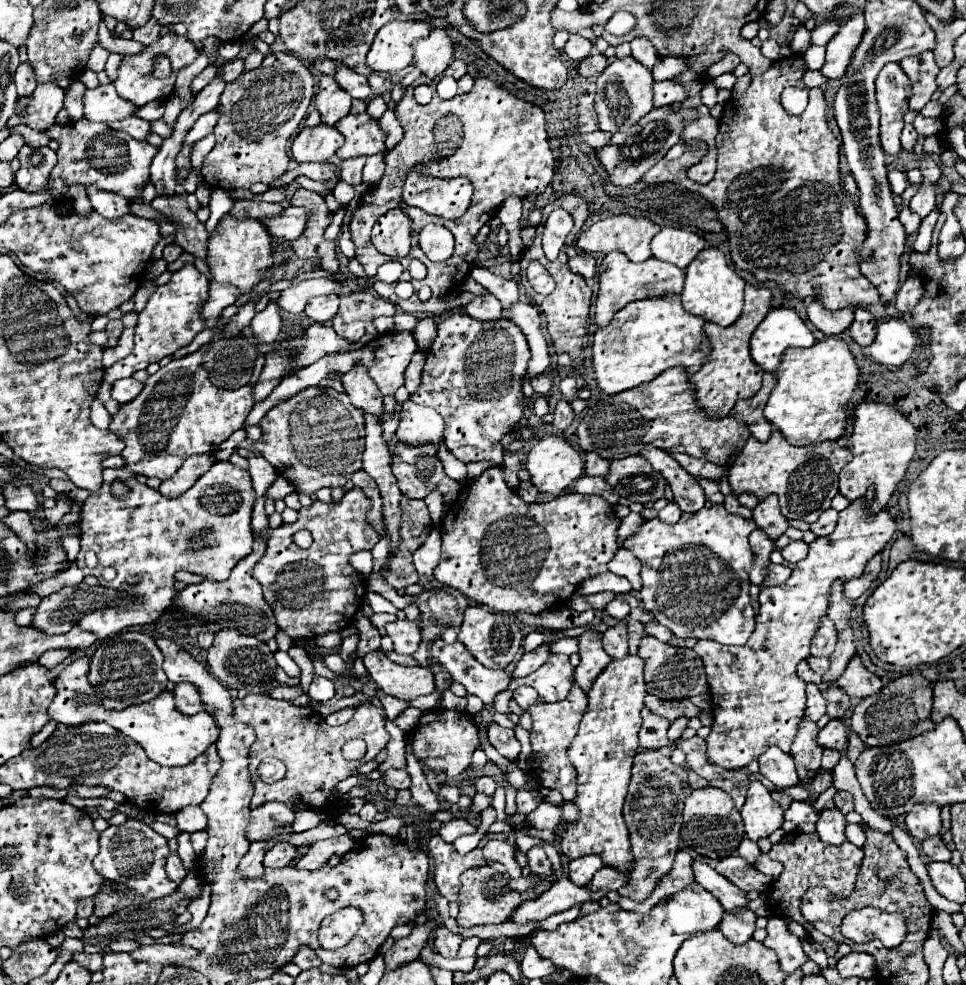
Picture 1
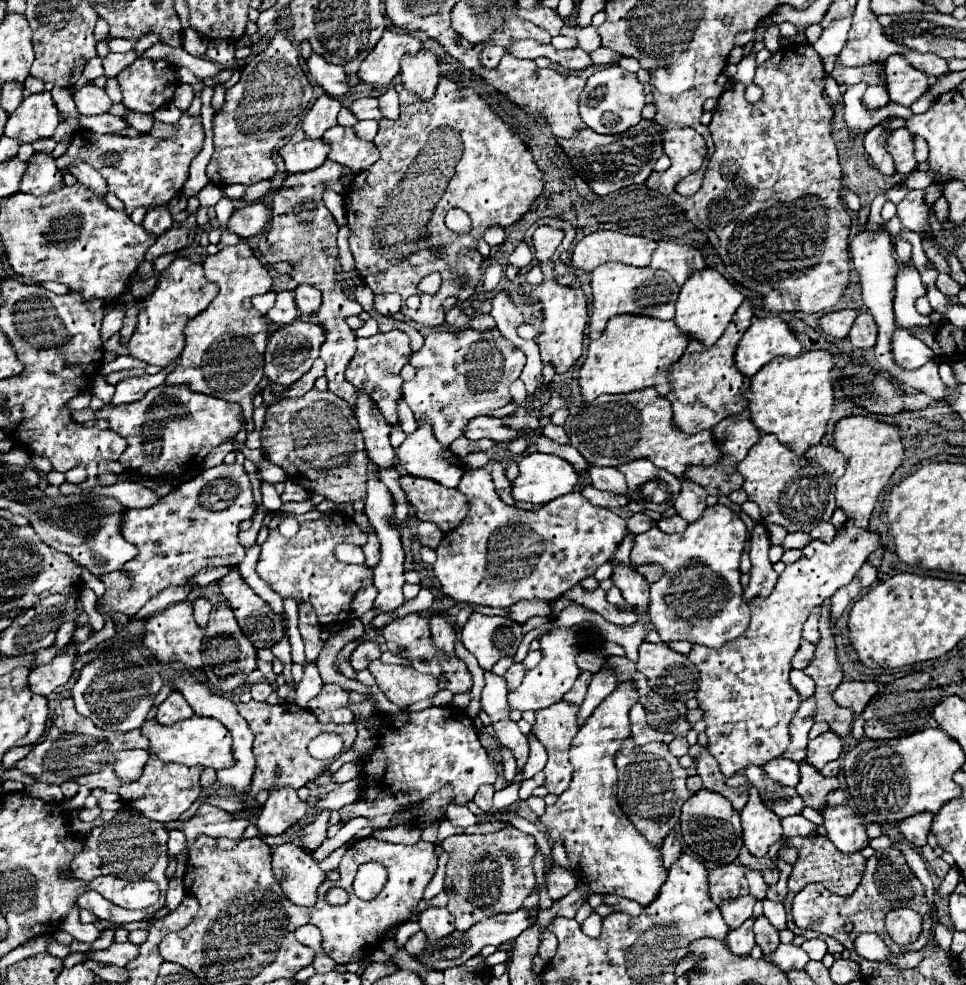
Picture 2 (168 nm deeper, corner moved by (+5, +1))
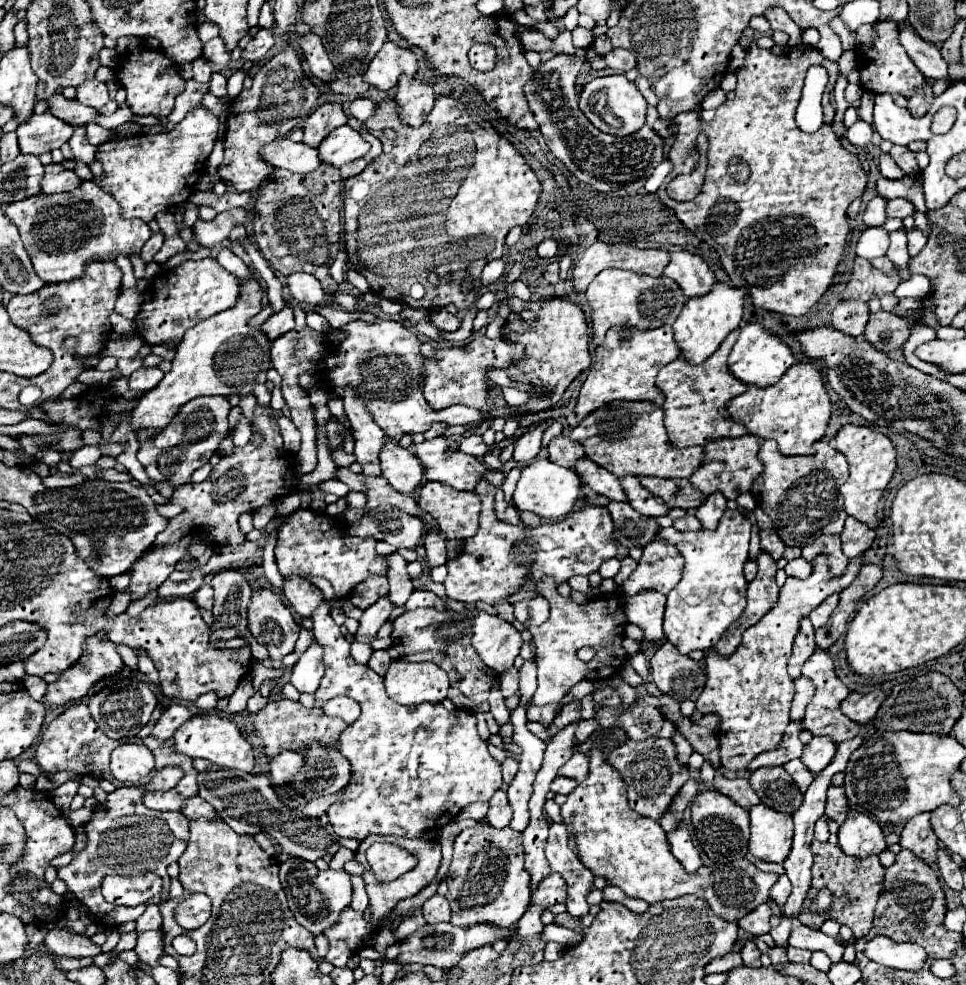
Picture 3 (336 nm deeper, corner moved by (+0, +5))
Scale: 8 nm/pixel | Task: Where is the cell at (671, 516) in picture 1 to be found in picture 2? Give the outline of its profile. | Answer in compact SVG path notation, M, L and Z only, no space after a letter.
M675 515L675 517L661 519L657 525L659 525L659 529L661 529L663 533L683 533L689 523L687 523L685 519L681 519L679 515Z

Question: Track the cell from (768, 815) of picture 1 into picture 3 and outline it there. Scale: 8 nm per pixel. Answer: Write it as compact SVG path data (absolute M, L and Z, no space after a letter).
M764 803L750 809L750 853L762 861L782 863L790 851L792 815L774 811Z

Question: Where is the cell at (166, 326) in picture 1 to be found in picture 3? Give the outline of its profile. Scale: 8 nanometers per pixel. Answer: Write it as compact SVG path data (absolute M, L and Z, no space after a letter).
M212 257L200 261L184 261L174 267L170 275L160 279L160 283L154 287L156 297L142 303L142 309L136 315L136 333L148 345L176 347L182 341L186 329L194 327L206 317L212 317L214 313L232 307L238 299L238 285L238 277L220 267Z

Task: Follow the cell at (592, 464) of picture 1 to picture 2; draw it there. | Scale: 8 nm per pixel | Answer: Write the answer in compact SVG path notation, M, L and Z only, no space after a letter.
M591 467L589 481L595 489L601 489L601 491L609 491L615 495L629 493L625 487L625 477L621 475L619 469L613 469L613 467Z

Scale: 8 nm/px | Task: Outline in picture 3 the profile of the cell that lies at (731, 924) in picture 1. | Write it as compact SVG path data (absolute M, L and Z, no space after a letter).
M748 937L746 939L746 943L744 943L744 947L742 947L742 959L744 959L744 963L748 965L748 967L760 967L762 963L760 963L760 951L758 951L758 947L756 947L756 941L754 941L754 937Z

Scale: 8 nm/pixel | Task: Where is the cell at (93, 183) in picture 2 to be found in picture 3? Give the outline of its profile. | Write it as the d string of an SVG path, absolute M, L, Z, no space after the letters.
M78 127L74 129L74 135L70 137L68 145L72 149L72 155L74 155L74 161L82 161L86 165L90 165L94 161L94 153L96 153L96 147L90 145L86 139L84 139L84 127Z

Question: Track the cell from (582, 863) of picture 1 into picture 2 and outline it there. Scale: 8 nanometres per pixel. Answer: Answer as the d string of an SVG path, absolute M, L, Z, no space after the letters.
M553 867L551 873L549 873L549 877L547 877L547 893L549 893L549 897L553 901L563 899L567 893L573 891L575 885L577 885L575 883L575 875L569 873L563 867Z

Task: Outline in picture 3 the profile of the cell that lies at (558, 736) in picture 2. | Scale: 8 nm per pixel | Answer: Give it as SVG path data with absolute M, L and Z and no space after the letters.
M556 777L550 785L550 791L554 793L562 793L562 795L568 795L578 783L572 779L572 777Z

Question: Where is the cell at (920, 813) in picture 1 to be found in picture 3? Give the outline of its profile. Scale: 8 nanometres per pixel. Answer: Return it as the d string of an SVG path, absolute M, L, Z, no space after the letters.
M930 813L916 815L904 825L904 831L900 835L900 845L904 849L914 851L922 861L928 865L936 863L936 849L938 849L938 839L932 831L930 825Z

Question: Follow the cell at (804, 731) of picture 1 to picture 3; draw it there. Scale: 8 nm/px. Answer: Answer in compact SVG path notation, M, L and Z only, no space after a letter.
M830 785L826 799L826 815L836 823L842 823L842 819L846 819L846 811L848 811L848 799L844 795L844 787Z

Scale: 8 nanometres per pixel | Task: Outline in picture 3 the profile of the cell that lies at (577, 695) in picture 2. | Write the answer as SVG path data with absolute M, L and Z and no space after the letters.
M570 701L570 703L566 703L562 709L560 709L560 713L556 715L556 719L552 721L552 724L548 727L548 733L552 734L552 732L556 732L556 729L562 729L562 727L566 727L566 723L570 723L570 721L576 721L580 717L580 701Z

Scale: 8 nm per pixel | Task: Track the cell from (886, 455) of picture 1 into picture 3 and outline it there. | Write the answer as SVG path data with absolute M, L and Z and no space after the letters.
M844 425L836 437L836 449L840 453L846 455L848 459L848 465L850 465L850 477L848 481L840 487L840 493L844 497L844 509L848 515L856 517L858 521L866 523L868 527L876 529L878 527L878 519L876 519L876 503L880 501L882 497L882 491L886 489L888 481L892 479L894 471L896 471L896 449L894 449L894 443L870 429L870 427L862 427L862 425Z

